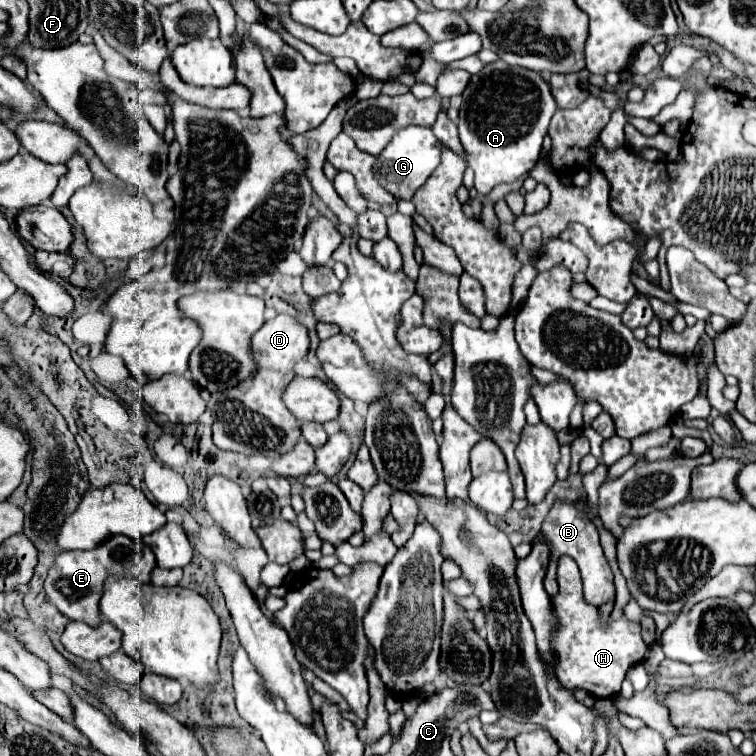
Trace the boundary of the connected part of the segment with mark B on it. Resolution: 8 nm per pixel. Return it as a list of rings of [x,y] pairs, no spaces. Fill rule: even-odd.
[[[556,500],[548,512],[548,516],[542,522],[542,532],[548,538],[550,550],[552,550],[552,558],[550,558],[550,566],[544,577],[544,588],[550,596],[558,593],[559,586],[556,582],[556,566],[558,566],[558,558],[560,556],[570,556],[576,560],[580,574],[582,574],[582,582],[584,582],[584,598],[588,604],[592,606],[602,606],[606,602],[614,600],[614,574],[610,564],[606,562],[606,556],[602,552],[600,540],[598,540],[598,532],[596,526],[582,516],[582,512],[574,506],[574,502],[568,500]]]

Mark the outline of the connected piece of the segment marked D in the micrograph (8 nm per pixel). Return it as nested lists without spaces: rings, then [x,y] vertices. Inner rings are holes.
[[[278,314],[276,318],[264,322],[264,326],[252,336],[250,348],[258,364],[252,380],[244,380],[226,392],[212,392],[208,400],[208,410],[214,416],[214,444],[222,450],[240,452],[240,448],[254,448],[264,456],[280,456],[294,448],[300,438],[300,428],[296,418],[286,410],[282,394],[286,386],[294,380],[294,364],[308,354],[308,332],[288,314]],[[236,400],[236,402],[234,402]],[[248,410],[264,416],[266,420],[252,418],[248,420]]]

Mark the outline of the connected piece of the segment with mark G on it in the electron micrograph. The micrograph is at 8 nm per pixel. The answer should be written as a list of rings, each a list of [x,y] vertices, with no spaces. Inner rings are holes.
[[[422,126],[402,128],[402,132],[392,136],[390,144],[382,150],[382,154],[376,156],[376,160],[372,164],[374,178],[378,178],[378,182],[396,200],[412,200],[414,192],[428,180],[428,176],[440,164],[440,152],[442,152],[442,144],[432,134],[430,128],[422,128]]]

